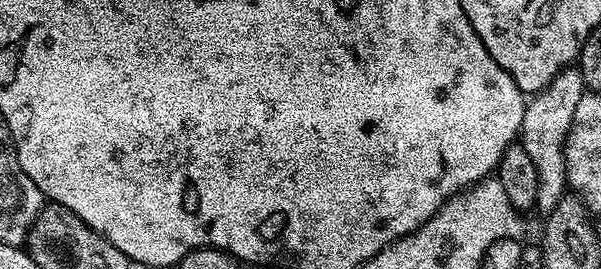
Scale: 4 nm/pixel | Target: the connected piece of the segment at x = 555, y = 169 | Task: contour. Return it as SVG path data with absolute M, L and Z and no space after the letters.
M578 67L564 68L553 78L549 87L532 95L526 101L527 109L519 127L518 139L521 141L525 154L529 154L533 162L533 170L537 170L538 211L546 214L552 212L557 202L565 195L567 188L567 171L565 170L565 142L569 130L573 126L573 114L577 110L577 102L581 102L584 94L583 79Z

